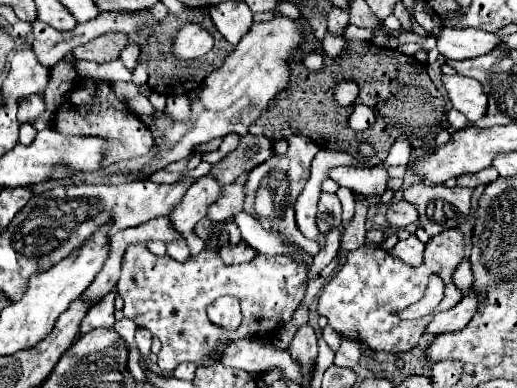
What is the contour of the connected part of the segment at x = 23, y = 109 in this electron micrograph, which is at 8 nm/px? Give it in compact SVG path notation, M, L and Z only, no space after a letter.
M40 94L22 98L18 104L18 122L34 122L38 116L44 114L44 110L46 110L46 104Z

